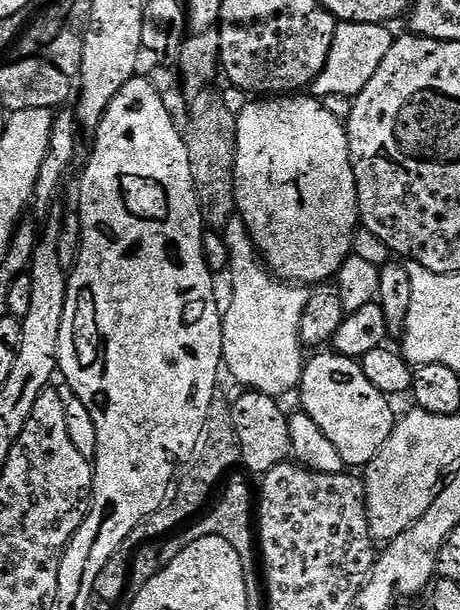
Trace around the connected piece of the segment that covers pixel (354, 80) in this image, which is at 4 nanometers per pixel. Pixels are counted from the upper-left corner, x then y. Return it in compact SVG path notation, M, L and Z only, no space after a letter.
M340 23L337 24L334 43L330 47L330 55L326 59L326 67L310 86L317 98L346 97L354 99L374 79L374 71L382 67L382 59L386 59L386 51L390 51L394 40L388 25L374 23Z

